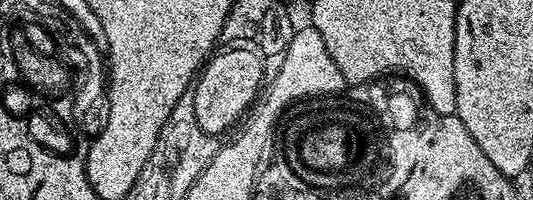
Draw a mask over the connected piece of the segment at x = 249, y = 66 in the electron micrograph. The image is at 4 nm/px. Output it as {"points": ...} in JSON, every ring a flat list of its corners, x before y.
{"points":[[230,46,224,50,218,54,216,52,206,62,192,90,193,113,196,114,197,125,209,136,216,136,235,123,236,126,241,121,240,116,244,116,255,103,260,84,264,82,263,57,255,49]]}

